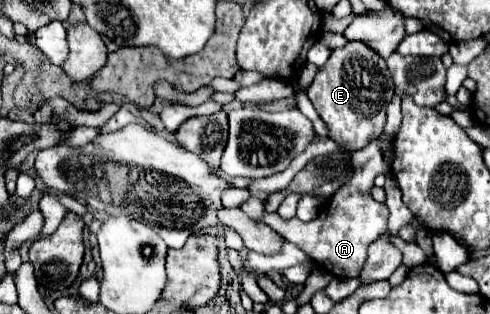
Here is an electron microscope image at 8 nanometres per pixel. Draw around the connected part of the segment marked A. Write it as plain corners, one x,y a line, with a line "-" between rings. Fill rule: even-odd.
374,139
370,145
366,145
366,149
352,153
352,167
354,167
352,177
346,181
346,185
342,185
342,189
338,189
338,193
334,193
330,203
310,223
304,223
298,217
284,221
280,219
278,213
265,213
264,203
257,197
250,197
248,201
244,201
240,209
248,217
252,217
255,221
264,221
274,231
278,231
284,239
298,245
324,271
336,275
338,279
358,277
358,273
362,271
362,265
366,263
368,245
386,233
388,207
382,203
376,203
370,193
370,189
374,187
374,177
380,173
386,173
380,141

